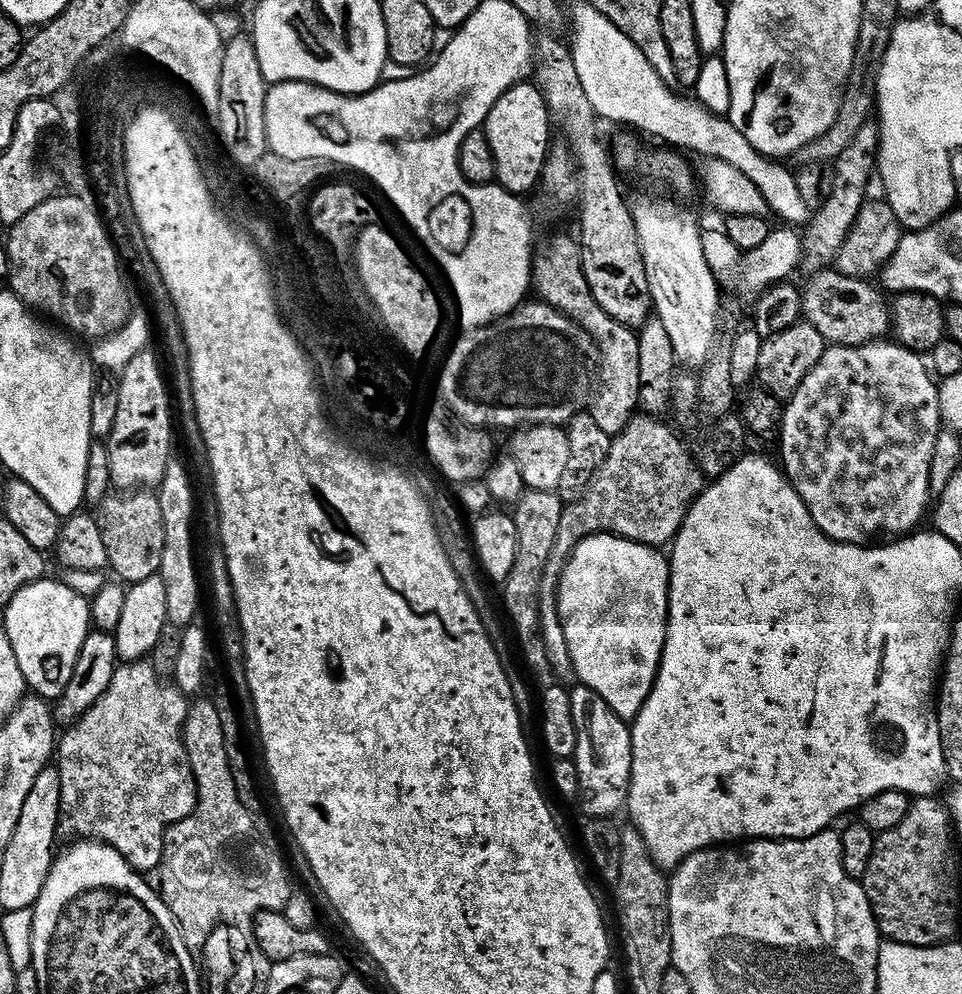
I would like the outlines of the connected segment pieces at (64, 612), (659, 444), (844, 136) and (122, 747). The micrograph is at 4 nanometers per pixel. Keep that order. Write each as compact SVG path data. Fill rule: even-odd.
M45 578L35 584L27 584L14 594L2 612L2 626L14 645L14 654L18 654L18 666L22 666L29 689L49 702L59 700L66 686L70 686L74 666L78 666L80 651L92 624L89 601L70 590L67 584L56 580Z
M643 414L633 416L626 430L615 436L610 454L596 478L590 484L592 496L588 496L580 508L564 509L558 538L544 575L546 592L554 592L560 587L568 559L587 536L621 536L623 540L658 549L671 545L680 533L692 503L706 487L705 472L689 445L680 436L676 437L662 421Z
M864 16L860 20L860 38L854 48L854 65L856 69L852 72L852 85L848 88L848 97L844 100L844 105L840 108L840 113L836 116L836 121L829 126L825 132L821 131L815 140L809 140L801 147L798 153L800 164L821 164L831 165L854 142L854 134L862 130L864 124L869 123L868 111L874 108L874 89L876 86L876 75L879 73L880 64L884 61L884 55L888 50L888 44L893 37L893 21L880 20Z
M147 659L135 662L124 662L117 667L114 678L110 682L110 686L106 690L106 694L102 694L102 698L98 698L98 702L94 702L94 706L90 706L90 710L84 716L81 716L75 724L67 729L68 732L59 737L58 740L58 767L60 769L60 798L65 809L68 808L72 812L80 815L80 820L84 823L85 837L91 838L93 841L102 844L111 844L113 848L117 848L128 860L129 864L141 874L149 874L161 867L164 863L164 845L166 843L166 825L171 822L177 824L186 818L190 818L190 814L194 814L196 803L199 802L198 790L196 789L196 779L192 773L192 763L188 757L188 751L184 745L184 726L188 722L190 715L190 700L187 700L185 689L180 688L171 679L163 680L160 672L154 665L148 664Z

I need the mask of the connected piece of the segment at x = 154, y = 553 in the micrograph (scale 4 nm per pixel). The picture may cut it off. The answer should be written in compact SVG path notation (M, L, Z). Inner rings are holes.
M124 490L119 494L109 494L95 509L95 512L94 522L100 527L99 543L104 543L104 552L108 555L108 564L121 576L117 576L121 581L134 585L159 573L162 566L162 554L166 550L164 506L159 495L148 490Z

